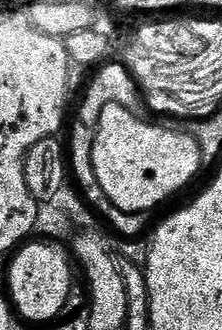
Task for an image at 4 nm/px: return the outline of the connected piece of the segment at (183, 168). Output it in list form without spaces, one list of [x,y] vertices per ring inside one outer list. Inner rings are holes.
[[[108,104],[108,108],[100,112],[97,126],[93,127],[94,143],[88,146],[96,180],[100,180],[104,196],[108,196],[116,208],[135,216],[184,189],[204,166],[198,139],[193,133],[165,130],[144,119],[120,108],[120,104]]]

